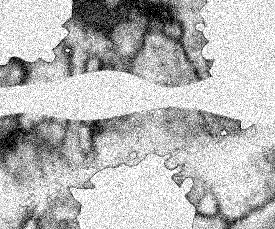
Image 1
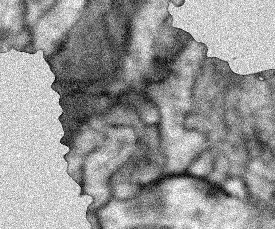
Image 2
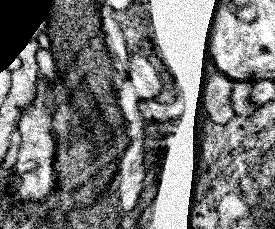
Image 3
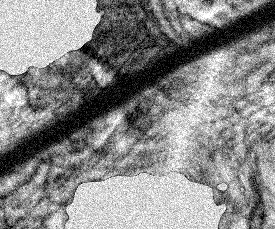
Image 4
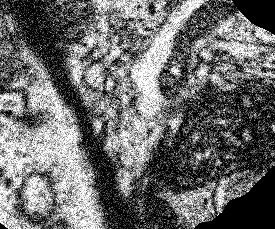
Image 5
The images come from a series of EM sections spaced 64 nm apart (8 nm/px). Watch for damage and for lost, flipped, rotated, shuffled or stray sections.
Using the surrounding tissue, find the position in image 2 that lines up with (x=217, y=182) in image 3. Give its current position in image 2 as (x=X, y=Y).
(x=222, y=82)

